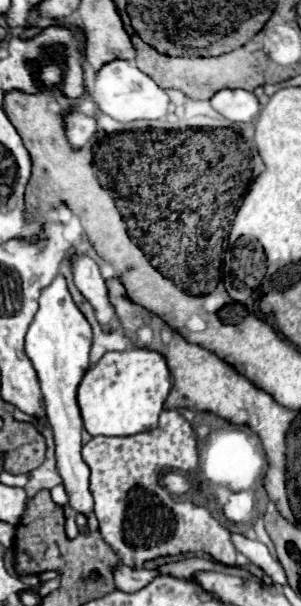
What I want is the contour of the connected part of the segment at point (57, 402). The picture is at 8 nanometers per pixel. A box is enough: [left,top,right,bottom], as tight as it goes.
[26,276,98,530]

